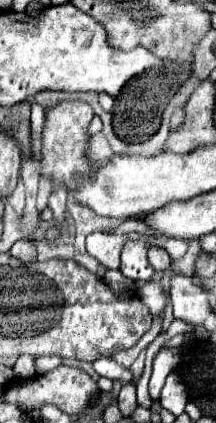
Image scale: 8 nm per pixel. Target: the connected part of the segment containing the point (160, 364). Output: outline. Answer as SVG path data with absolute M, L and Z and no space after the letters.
M161 348L157 352L157 356L153 360L153 374L151 374L151 380L149 380L149 396L153 400L159 398L167 374L175 366L179 366L179 362L181 362L181 350L179 348Z

